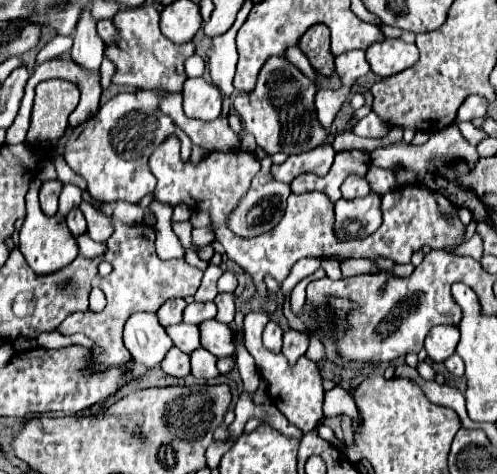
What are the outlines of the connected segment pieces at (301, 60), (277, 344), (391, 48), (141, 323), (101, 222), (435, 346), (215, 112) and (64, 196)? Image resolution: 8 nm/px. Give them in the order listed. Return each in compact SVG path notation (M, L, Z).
M291 45L291 49L285 49L285 55L289 57L289 61L291 61L295 67L299 67L299 69L303 71L303 75L305 75L305 77L315 79L315 71L313 71L313 67L309 65L307 57L303 55L303 51L301 51L299 47L293 47L293 45Z
M269 321L265 325L265 331L263 331L263 343L267 349L271 349L273 353L279 353L281 351L281 337L283 337L283 331L279 327L277 321Z
M385 39L381 43L373 43L367 49L367 63L371 71L379 77L391 77L413 67L419 59L419 51L415 43L407 43L403 39Z
M135 313L133 317L129 317L129 321L125 323L123 341L133 361L149 369L159 365L165 359L167 351L173 347L171 337L159 325L159 319L153 313Z
M81 203L79 207L81 207L81 211L83 211L85 219L87 219L87 233L89 233L89 237L99 241L99 243L105 243L111 237L111 233L113 233L111 217L105 217L91 203Z
M439 325L429 331L425 339L425 349L433 361L445 361L455 353L459 343L459 327L457 325Z
M203 77L187 79L183 85L183 111L187 117L211 121L221 115L221 91L203 81Z
M63 185L61 197L59 197L59 213L57 217L65 217L73 207L77 207L83 199L81 199L83 191L77 185Z

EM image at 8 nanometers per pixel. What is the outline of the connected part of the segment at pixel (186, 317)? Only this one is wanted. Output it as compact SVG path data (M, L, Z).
M213 301L209 303L189 303L185 307L185 313L183 313L183 321L185 323L193 323L193 325L201 325L201 321L207 321L207 319L215 319L217 315L217 307Z

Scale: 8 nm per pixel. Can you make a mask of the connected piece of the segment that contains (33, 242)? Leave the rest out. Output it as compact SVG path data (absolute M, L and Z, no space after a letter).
M35 179L29 187L29 193L27 193L27 217L25 217L25 223L19 231L19 249L21 249L23 257L27 259L27 263L31 265L31 269L39 275L45 275L45 273L53 273L53 271L69 265L77 257L79 251L77 251L77 241L69 233L69 227L65 225L65 221L57 221L55 217L47 217L39 209L39 199L37 199L39 187L41 187L41 181Z

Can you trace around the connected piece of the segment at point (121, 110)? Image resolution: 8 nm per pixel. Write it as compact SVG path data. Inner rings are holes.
M147 89L135 93L119 93L105 103L95 117L79 125L67 147L67 165L89 183L89 193L97 201L141 201L147 193L153 193L157 179L149 169L149 157L165 137L177 137L181 141L181 159L189 161L191 139L181 131L170 117L159 111L163 89Z

